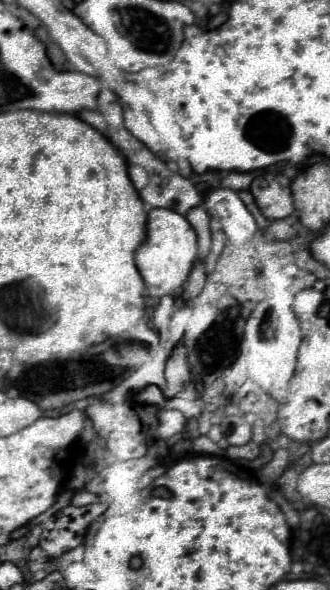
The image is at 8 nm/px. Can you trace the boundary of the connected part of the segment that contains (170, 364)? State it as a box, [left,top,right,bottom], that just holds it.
[162,342,192,400]

